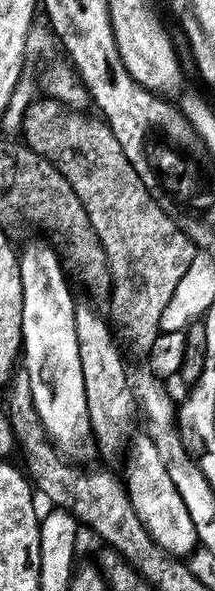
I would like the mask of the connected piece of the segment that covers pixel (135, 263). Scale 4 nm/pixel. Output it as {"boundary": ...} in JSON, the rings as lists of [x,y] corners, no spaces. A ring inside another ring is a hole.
{"boundary":[[[42,97],[36,98],[22,108],[22,142],[26,143],[28,147],[33,148],[41,157],[48,159],[69,181],[69,185],[73,185],[77,197],[81,197],[81,201],[89,213],[89,221],[93,225],[93,229],[98,233],[101,245],[105,249],[105,253],[109,260],[109,270],[111,272],[111,281],[113,284],[109,291],[109,296],[111,295],[111,307],[115,310],[115,315],[119,318],[120,325],[123,326],[123,335],[127,339],[144,339],[144,341],[150,341],[159,334],[161,313],[164,312],[165,305],[168,304],[170,297],[173,296],[173,289],[176,289],[178,281],[181,280],[181,277],[184,276],[185,271],[189,268],[190,261],[197,252],[197,247],[195,243],[191,241],[190,237],[178,226],[176,220],[172,218],[172,216],[167,216],[168,212],[153,196],[151,196],[151,191],[145,185],[145,181],[141,181],[141,177],[137,175],[137,169],[133,169],[133,165],[129,163],[129,157],[125,157],[125,149],[121,149],[121,144],[117,141],[117,137],[113,137],[113,129],[109,129],[109,125],[104,123],[102,118],[94,117],[95,119],[90,119],[89,116],[82,115],[79,109],[68,109],[66,106],[61,105],[59,100],[54,97],[46,98],[47,99],[42,99]]]}

